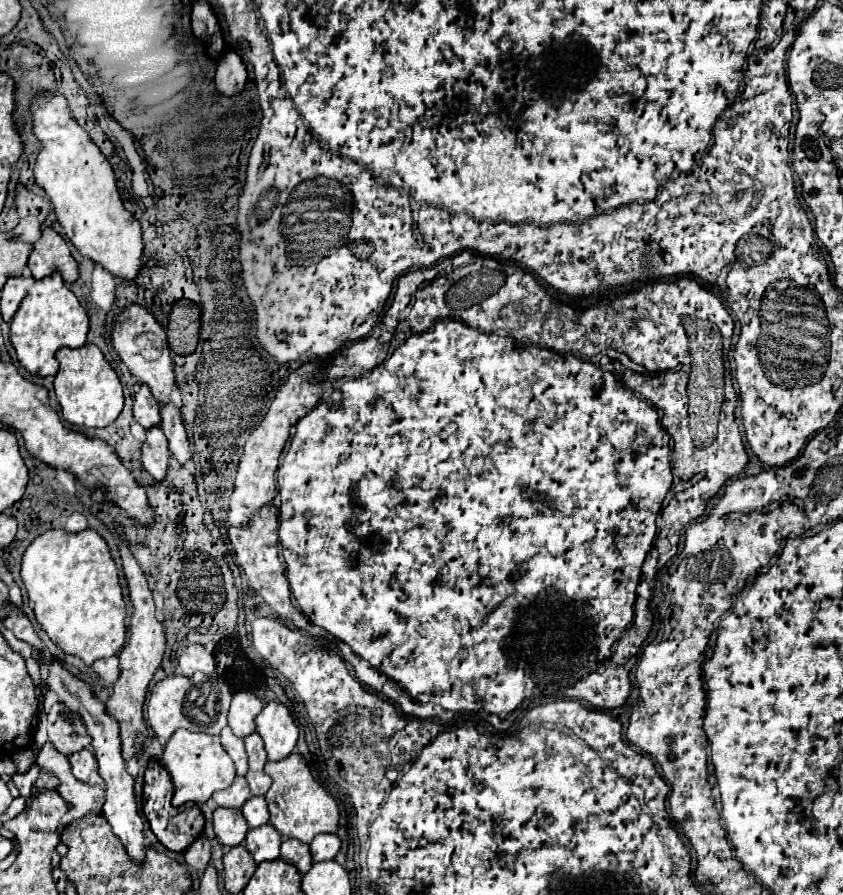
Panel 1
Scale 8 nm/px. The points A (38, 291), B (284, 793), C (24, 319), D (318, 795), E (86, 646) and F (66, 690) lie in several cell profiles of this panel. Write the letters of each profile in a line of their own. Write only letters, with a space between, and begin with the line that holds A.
A C
B D
E
F

